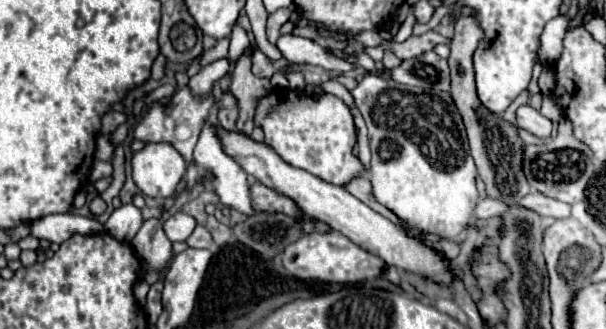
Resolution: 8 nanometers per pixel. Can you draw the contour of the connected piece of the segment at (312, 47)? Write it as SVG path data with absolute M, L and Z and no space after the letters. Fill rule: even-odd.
M292 34L280 36L276 46L284 54L284 58L296 66L314 64L314 66L322 66L324 70L336 70L336 72L350 72L358 66L358 64L352 64L352 62L324 50L320 44L316 44L312 40L292 36Z

